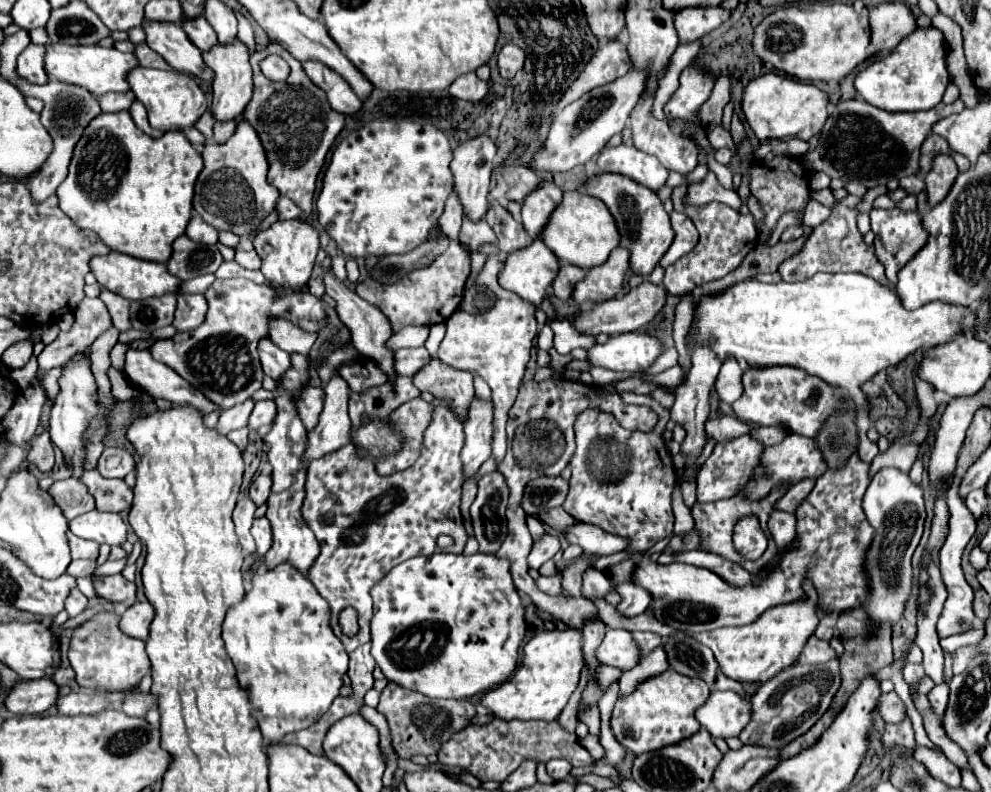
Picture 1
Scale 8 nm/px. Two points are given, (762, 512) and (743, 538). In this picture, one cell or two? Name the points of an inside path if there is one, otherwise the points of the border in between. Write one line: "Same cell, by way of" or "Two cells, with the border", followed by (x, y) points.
Two cells, with the border (767, 540), (765, 531), (761, 528), (758, 516), (755, 513), (743, 516), (737, 522), (735, 530), (733, 530)

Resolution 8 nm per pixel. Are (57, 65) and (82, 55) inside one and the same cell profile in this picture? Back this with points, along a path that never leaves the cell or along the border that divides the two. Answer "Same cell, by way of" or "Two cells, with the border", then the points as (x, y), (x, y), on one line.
Same cell, by way of (71, 62)

